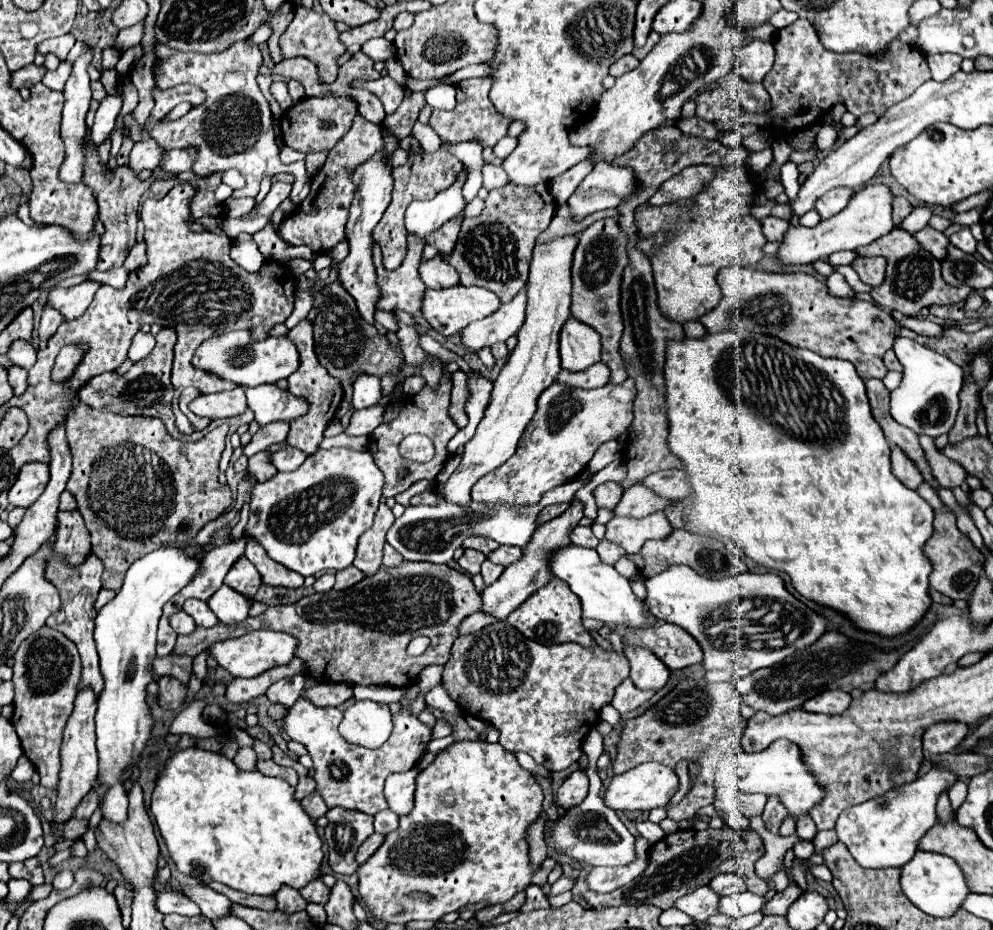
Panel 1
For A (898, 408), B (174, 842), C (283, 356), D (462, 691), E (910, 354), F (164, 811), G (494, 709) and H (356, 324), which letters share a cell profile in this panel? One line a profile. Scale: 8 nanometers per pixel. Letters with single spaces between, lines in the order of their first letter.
A E
B F
C
D G
H

